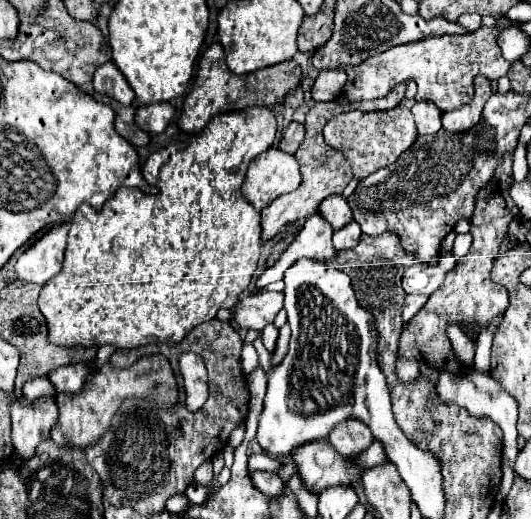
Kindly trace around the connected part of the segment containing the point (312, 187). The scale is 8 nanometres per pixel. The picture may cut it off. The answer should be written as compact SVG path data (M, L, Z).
M407 81L399 83L395 86L395 89L383 97L383 99L375 99L375 101L365 101L365 103L347 103L343 101L341 97L335 99L335 101L329 101L329 103L315 103L309 113L307 113L307 119L305 119L305 139L303 143L299 145L299 149L295 151L295 159L299 161L301 165L301 185L291 191L291 193L285 193L281 197L277 197L271 205L267 205L263 211L261 211L261 223L263 223L263 233L261 233L261 239L263 241L269 241L275 233L281 233L287 225L293 225L293 221L303 221L307 217L311 217L319 203L329 197L329 195L341 195L345 185L351 181L353 173L351 173L351 165L349 161L343 157L341 151L335 151L335 149L329 149L329 145L325 145L321 133L323 133L323 127L325 123L335 117L337 113L343 113L343 111L351 111L351 109L363 109L363 111L385 111L393 109L399 105L399 101L405 97L405 85Z

